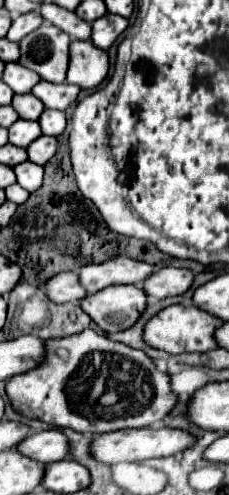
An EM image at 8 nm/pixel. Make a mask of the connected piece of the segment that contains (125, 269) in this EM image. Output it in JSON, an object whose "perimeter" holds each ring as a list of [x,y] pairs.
{"perimeter":[[[117,256],[115,260],[107,260],[107,264],[87,264],[83,270],[79,270],[79,280],[89,294],[97,294],[113,284],[141,286],[145,278],[153,274],[153,270],[155,268],[147,262]]]}

